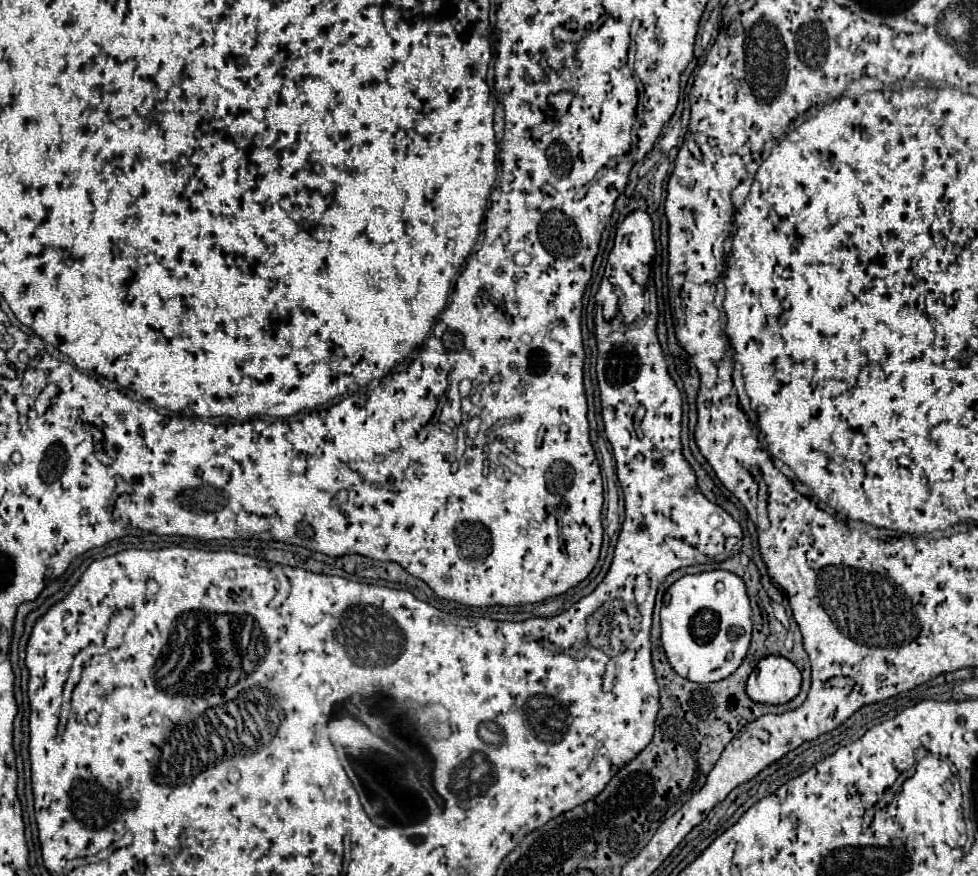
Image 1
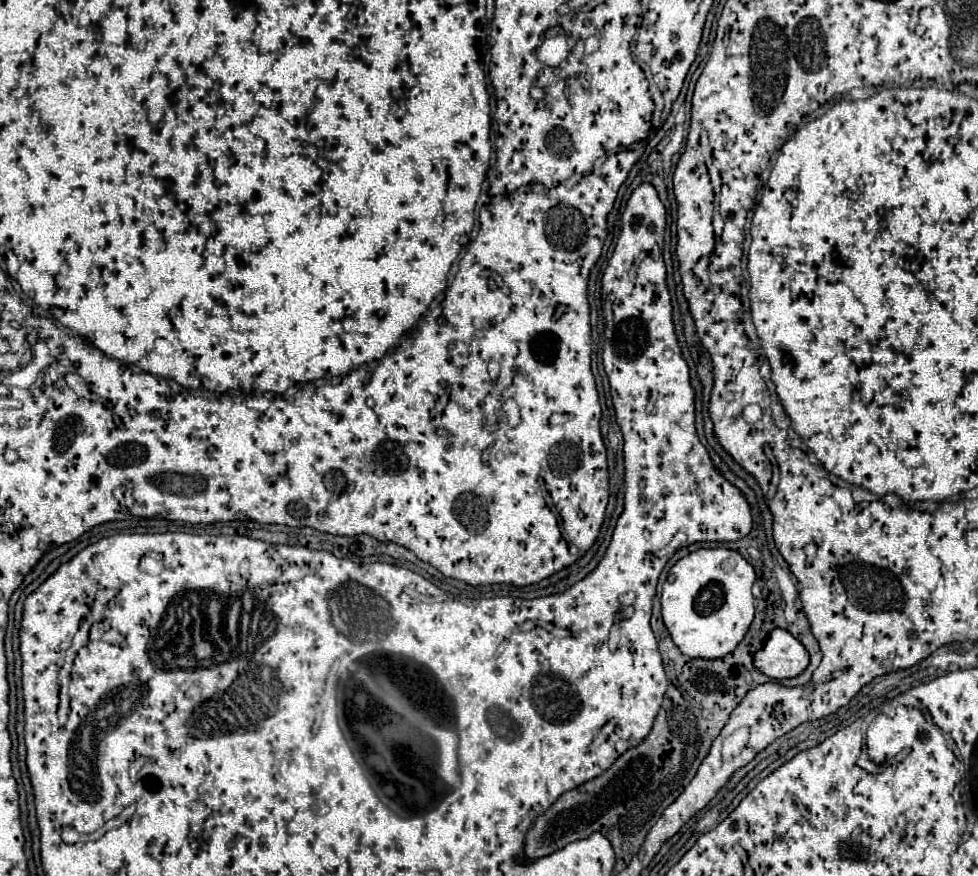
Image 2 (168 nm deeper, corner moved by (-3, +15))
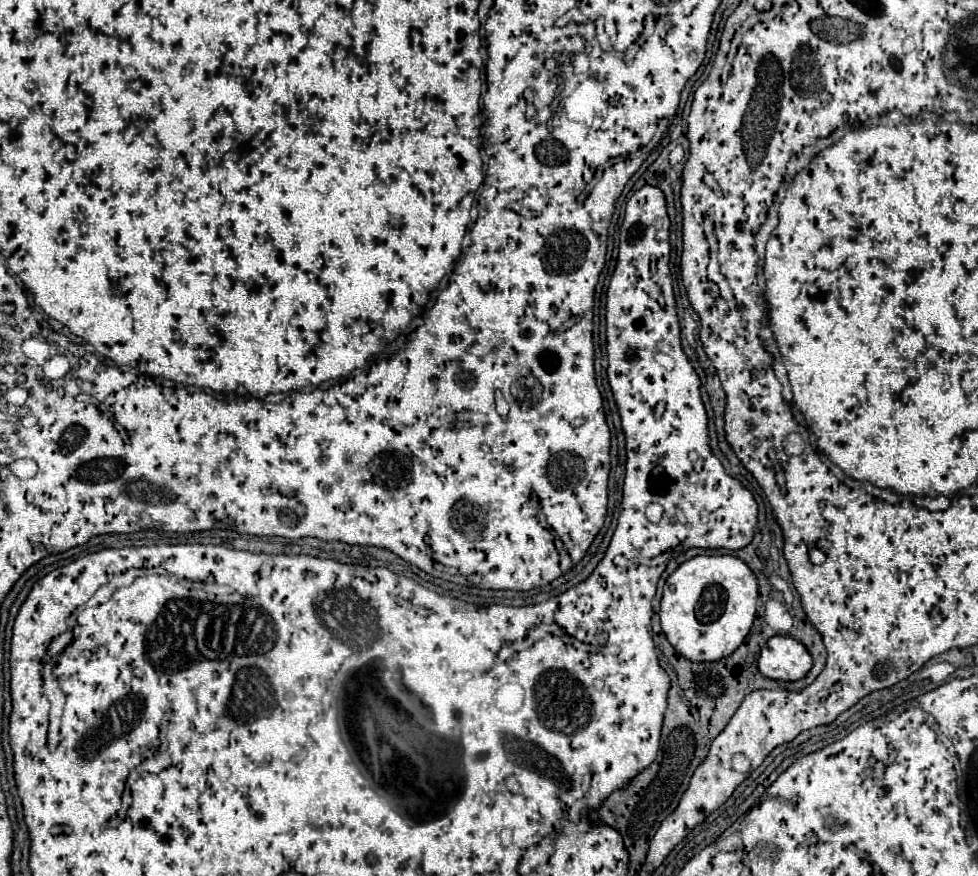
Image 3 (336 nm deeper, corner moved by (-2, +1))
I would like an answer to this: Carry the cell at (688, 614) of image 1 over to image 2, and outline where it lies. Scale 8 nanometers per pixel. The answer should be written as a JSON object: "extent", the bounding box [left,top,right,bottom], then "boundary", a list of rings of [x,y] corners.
{"extent":[661,549,755,659],"boundary":[[[699,549],[679,559],[673,565],[671,575],[675,579],[663,583],[661,607],[663,623],[679,651],[691,659],[719,659],[733,653],[735,647],[743,641],[755,613],[755,597],[751,593],[751,587],[755,583],[755,571],[751,563],[731,549]]]}

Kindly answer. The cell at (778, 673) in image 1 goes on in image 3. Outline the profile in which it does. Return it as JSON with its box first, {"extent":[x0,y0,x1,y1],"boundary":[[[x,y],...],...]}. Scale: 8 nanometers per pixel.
{"extent":[758,635,812,681],"boundary":[[[774,635],[762,647],[758,669],[770,679],[796,681],[802,679],[812,667],[808,649],[790,635]]]}

